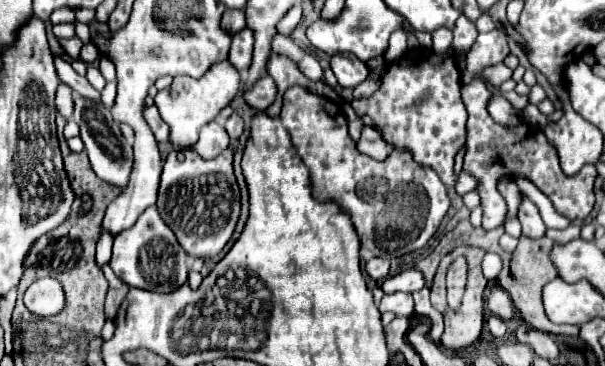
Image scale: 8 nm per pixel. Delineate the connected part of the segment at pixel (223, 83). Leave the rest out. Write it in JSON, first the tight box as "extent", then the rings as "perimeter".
{"extent":[154,59,240,147],"perimeter":[[[228,59],[214,63],[212,69],[208,69],[208,73],[204,73],[200,79],[176,77],[168,89],[158,91],[158,95],[154,97],[154,105],[158,107],[160,117],[170,127],[170,143],[178,147],[196,145],[200,127],[214,121],[216,115],[226,105],[230,105],[230,101],[236,97],[238,91],[240,91],[240,73]]]}

